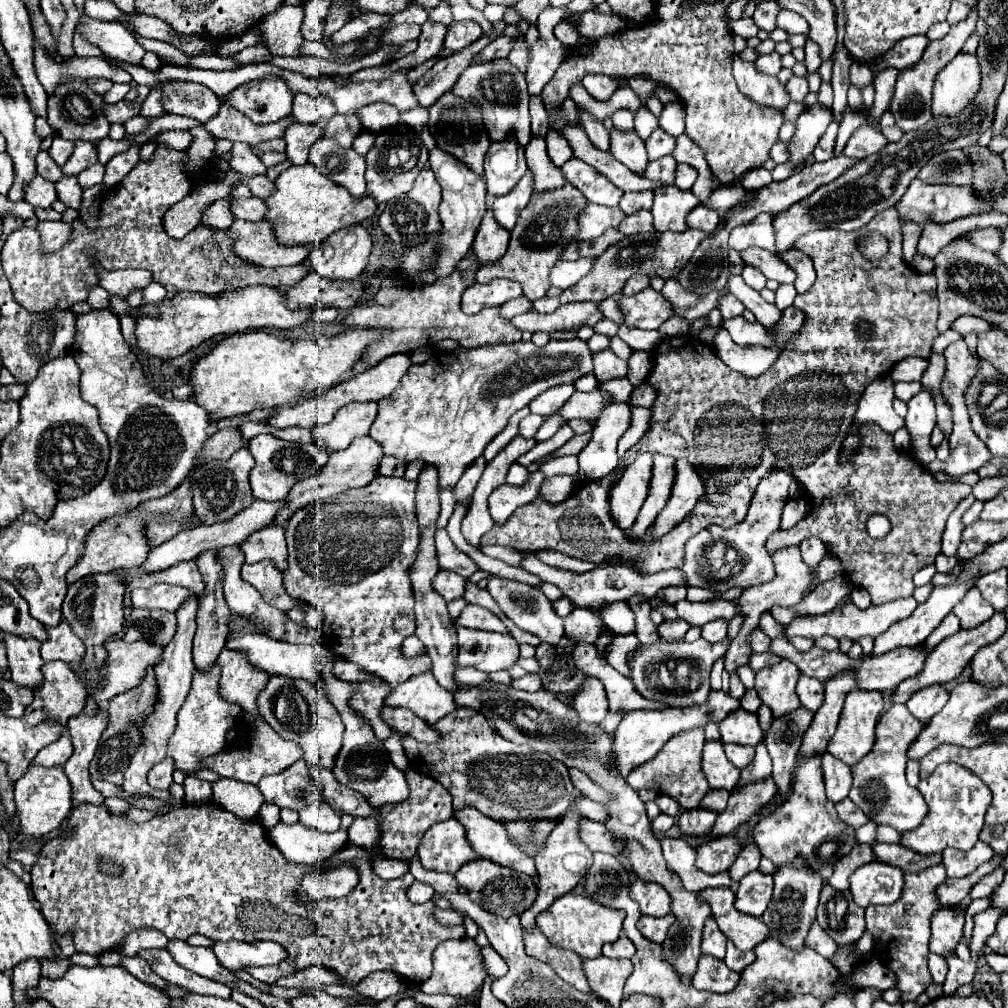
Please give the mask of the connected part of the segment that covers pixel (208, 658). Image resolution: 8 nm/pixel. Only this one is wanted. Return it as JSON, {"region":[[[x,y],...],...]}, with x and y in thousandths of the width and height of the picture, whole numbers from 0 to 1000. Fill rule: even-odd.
{"region":[[[201,548],[199,552],[193,554],[197,567],[201,571],[203,577],[203,587],[201,591],[197,591],[197,603],[195,603],[195,627],[193,627],[193,635],[191,635],[191,657],[193,663],[197,665],[205,665],[213,659],[217,647],[223,641],[223,631],[225,631],[225,613],[229,611],[229,605],[225,603],[223,595],[221,595],[221,563],[215,560],[213,556],[213,548]]]}

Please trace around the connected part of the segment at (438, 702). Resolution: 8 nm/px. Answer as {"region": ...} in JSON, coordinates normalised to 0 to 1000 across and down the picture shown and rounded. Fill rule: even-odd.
{"region":[[[428,667],[420,671],[410,671],[382,694],[384,700],[400,700],[414,710],[418,710],[424,718],[432,718],[445,706],[453,702],[451,692],[439,681],[434,679]]]}

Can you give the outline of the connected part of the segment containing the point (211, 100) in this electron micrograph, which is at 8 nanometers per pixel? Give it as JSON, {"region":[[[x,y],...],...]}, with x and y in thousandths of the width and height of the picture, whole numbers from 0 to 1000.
{"region":[[[174,79],[160,81],[158,87],[162,89],[162,107],[168,113],[188,115],[203,123],[217,111],[219,99],[201,83]]]}

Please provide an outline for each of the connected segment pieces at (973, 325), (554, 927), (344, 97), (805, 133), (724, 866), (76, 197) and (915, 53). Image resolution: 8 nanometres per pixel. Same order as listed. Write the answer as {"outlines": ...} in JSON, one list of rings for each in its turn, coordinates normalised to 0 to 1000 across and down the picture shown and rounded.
{"outlines":[[[[953,313],[953,315],[949,315],[949,317],[945,319],[943,325],[947,325],[953,333],[957,333],[957,331],[961,331],[961,329],[979,329],[983,323],[981,323],[981,319],[977,319],[977,317],[973,317],[973,315]]],[[[561,887],[555,893],[551,893],[541,905],[533,909],[533,921],[543,929],[547,937],[553,940],[563,940],[572,944],[576,950],[592,950],[596,946],[596,938],[602,935],[608,935],[616,927],[620,905],[602,901],[598,897],[592,897],[588,891],[580,887]]],[[[400,67],[380,79],[350,81],[342,85],[328,85],[324,81],[318,81],[316,89],[332,101],[336,113],[350,113],[370,101],[384,101],[390,103],[396,111],[404,111],[404,107],[416,105],[404,75],[408,69],[410,67]]],[[[807,105],[791,117],[789,133],[781,143],[785,163],[795,163],[805,155],[809,143],[813,141],[824,119],[826,119],[824,109],[816,105]]],[[[711,831],[691,841],[691,853],[689,859],[697,863],[699,867],[713,867],[721,865],[723,859],[733,849],[735,835],[729,831]]],[[[63,175],[63,177],[55,183],[55,187],[57,187],[57,198],[61,198],[66,206],[78,208],[82,188],[80,188],[76,177],[72,177],[72,175]]],[[[907,35],[892,40],[892,44],[888,44],[888,48],[884,48],[884,52],[880,52],[880,56],[876,56],[868,63],[864,63],[864,69],[866,69],[866,73],[870,73],[872,69],[882,67],[882,65],[896,69],[914,58],[914,54],[921,44],[922,39],[918,35]]]]}

